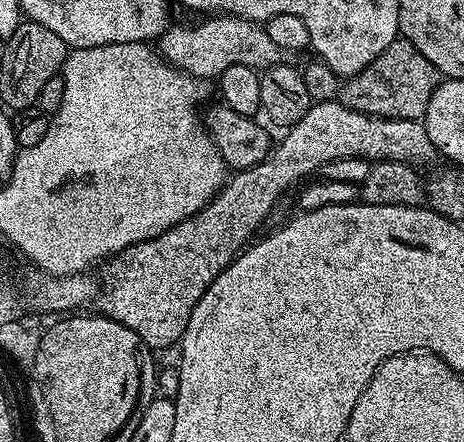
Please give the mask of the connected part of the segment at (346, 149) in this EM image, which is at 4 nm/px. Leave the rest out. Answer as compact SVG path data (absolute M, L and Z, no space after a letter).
M336 99L325 103L312 103L307 113L283 134L284 140L273 146L268 158L247 167L244 171L235 172L221 187L216 198L198 213L174 225L157 239L147 239L130 245L125 251L119 251L107 264L108 272L102 275L99 310L109 319L126 325L126 329L134 329L134 333L138 333L138 337L148 348L175 348L184 338L184 330L190 321L190 313L194 313L194 305L198 305L202 293L206 293L214 277L226 270L232 264L232 260L249 246L250 240L257 234L255 231L263 225L264 218L271 213L272 206L279 201L280 195L286 194L292 186L295 188L301 181L307 180L311 171L319 172L330 161L338 161L342 157L362 157L369 161L384 160L419 165L418 163L430 162L438 155L434 141L430 141L430 133L426 133L421 120L387 119L367 115Z

